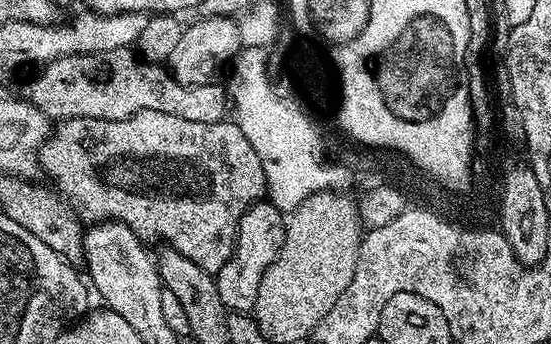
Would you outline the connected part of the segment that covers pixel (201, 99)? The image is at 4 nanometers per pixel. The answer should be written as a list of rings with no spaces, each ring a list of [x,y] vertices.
[[[130,48],[108,53],[74,53],[51,61],[27,86],[22,96],[52,119],[88,117],[102,121],[124,121],[148,109],[181,115],[193,123],[217,123],[229,113],[229,93],[219,83],[182,85],[162,64],[136,55]]]

